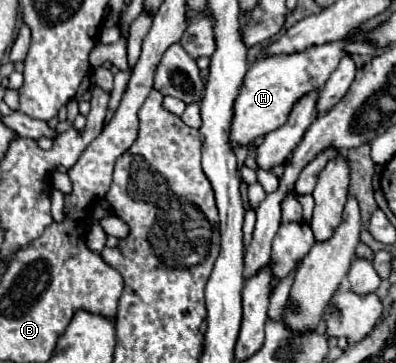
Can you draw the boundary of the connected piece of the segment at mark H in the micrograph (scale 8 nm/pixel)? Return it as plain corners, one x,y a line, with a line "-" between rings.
347,40
329,42
323,46
313,46
305,52
287,54
287,56
269,56
259,58
251,64
241,84
241,90
233,104
233,122
229,140
233,146
251,144
257,136
265,136
287,122
287,116
293,104
313,88
323,88
331,72
337,68
339,60
345,56
343,46

